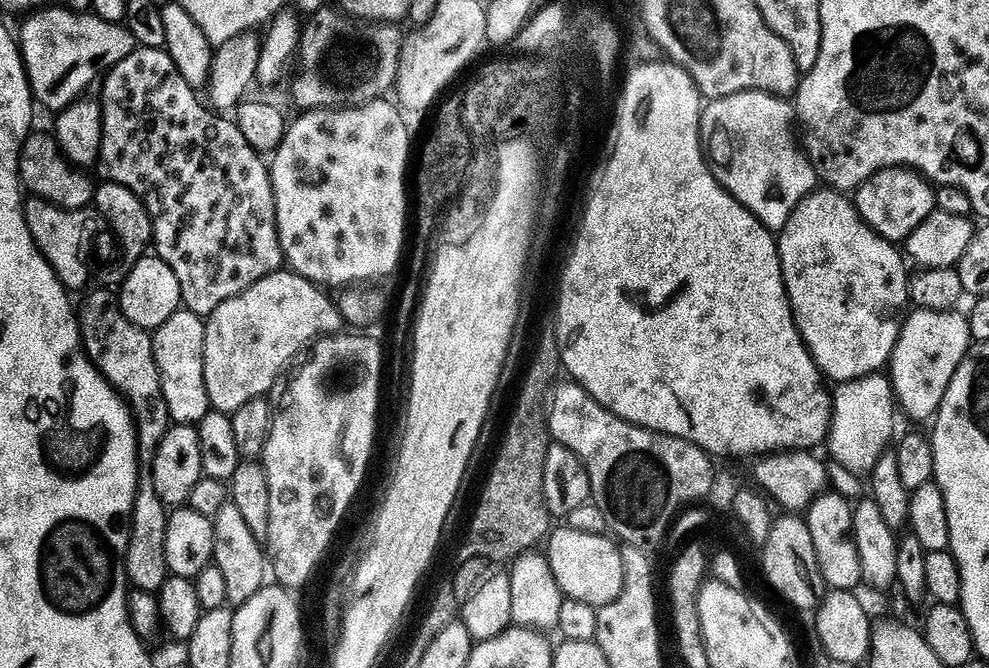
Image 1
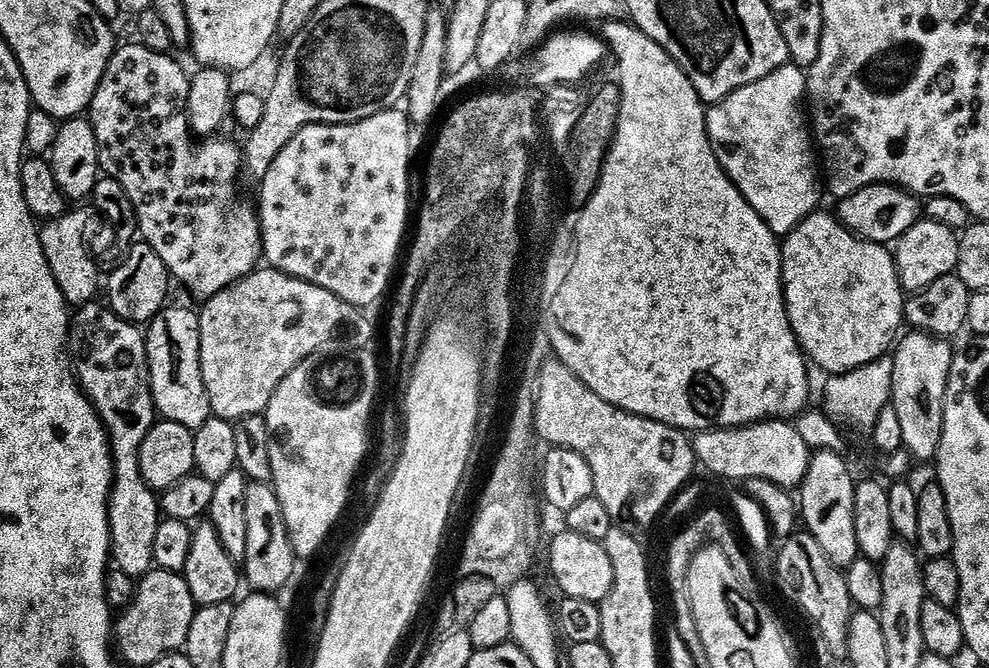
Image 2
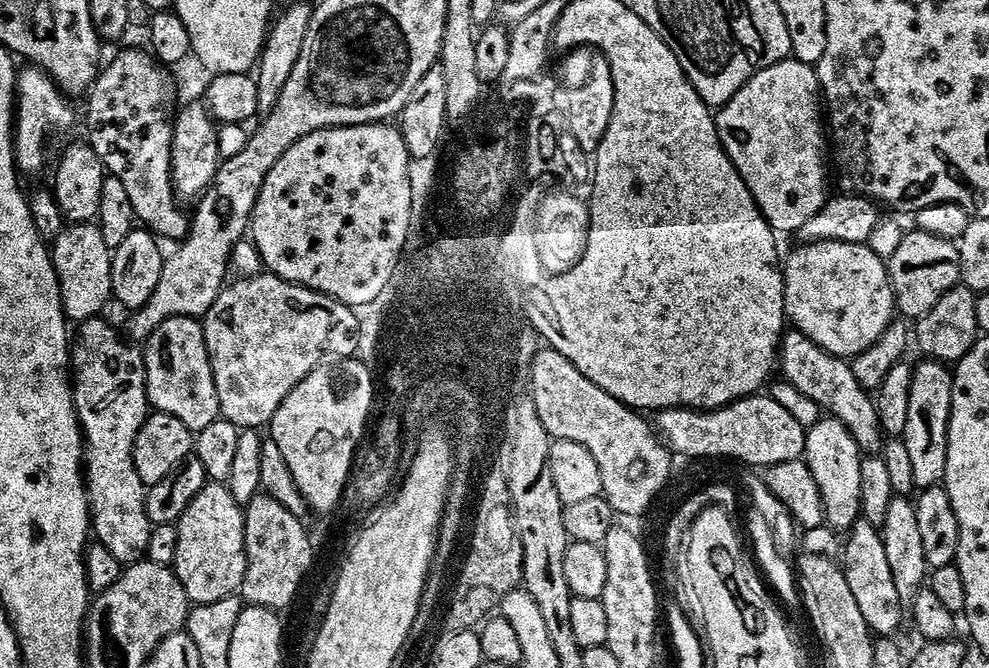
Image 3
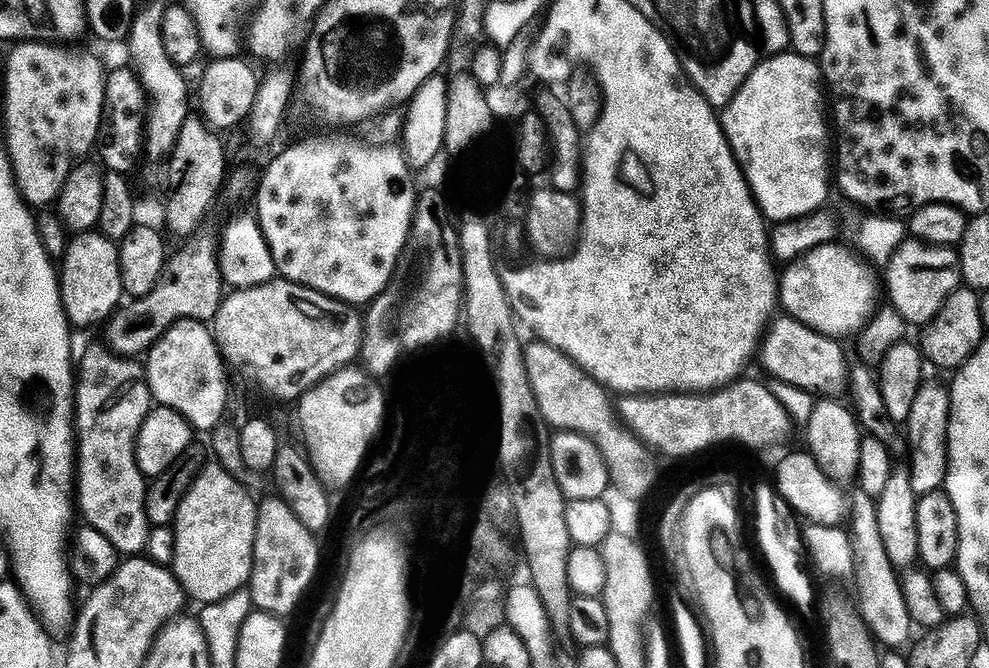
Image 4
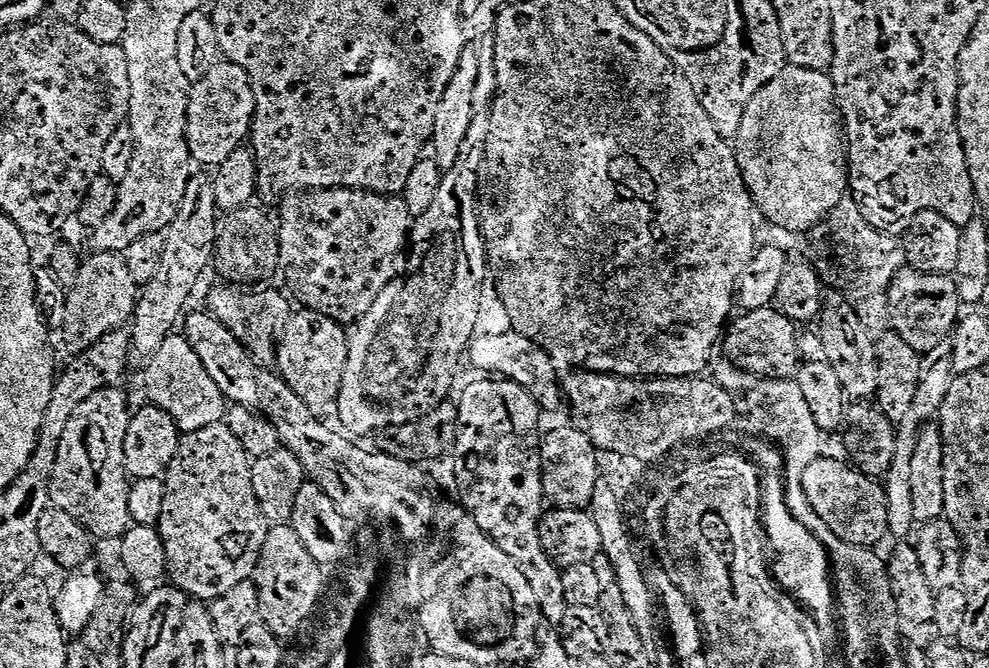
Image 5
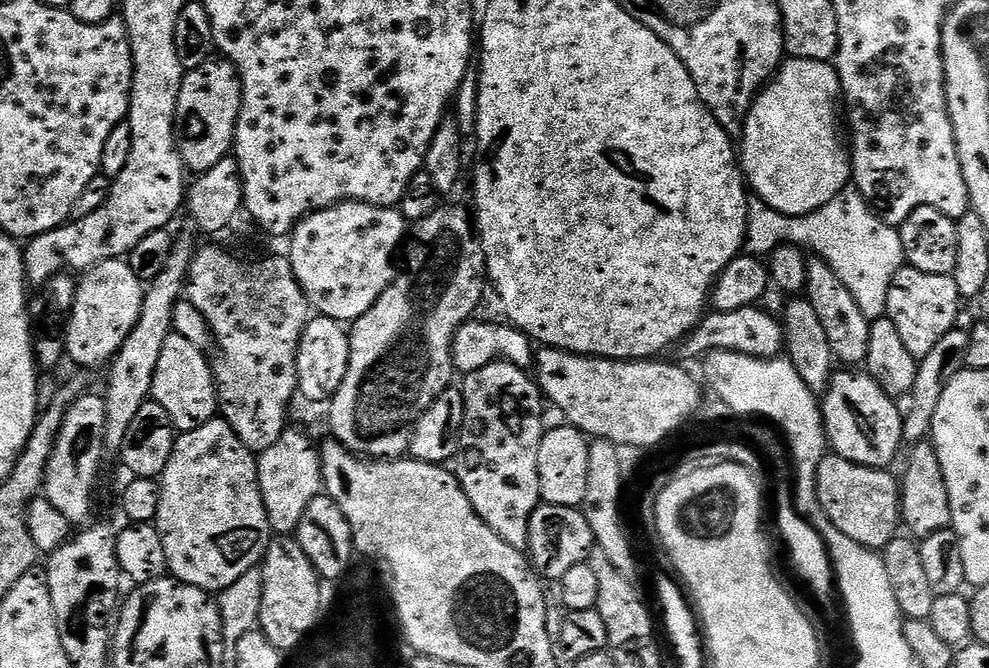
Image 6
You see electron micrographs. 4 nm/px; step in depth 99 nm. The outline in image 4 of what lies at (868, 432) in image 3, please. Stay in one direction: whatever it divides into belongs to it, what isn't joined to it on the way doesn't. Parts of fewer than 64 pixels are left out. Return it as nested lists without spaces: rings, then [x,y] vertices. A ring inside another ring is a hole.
[[[784,314],[768,324],[758,348],[758,360],[764,363],[773,381],[780,381],[811,394],[840,394],[849,383],[850,362],[844,358],[839,339],[823,336],[802,322]]]

